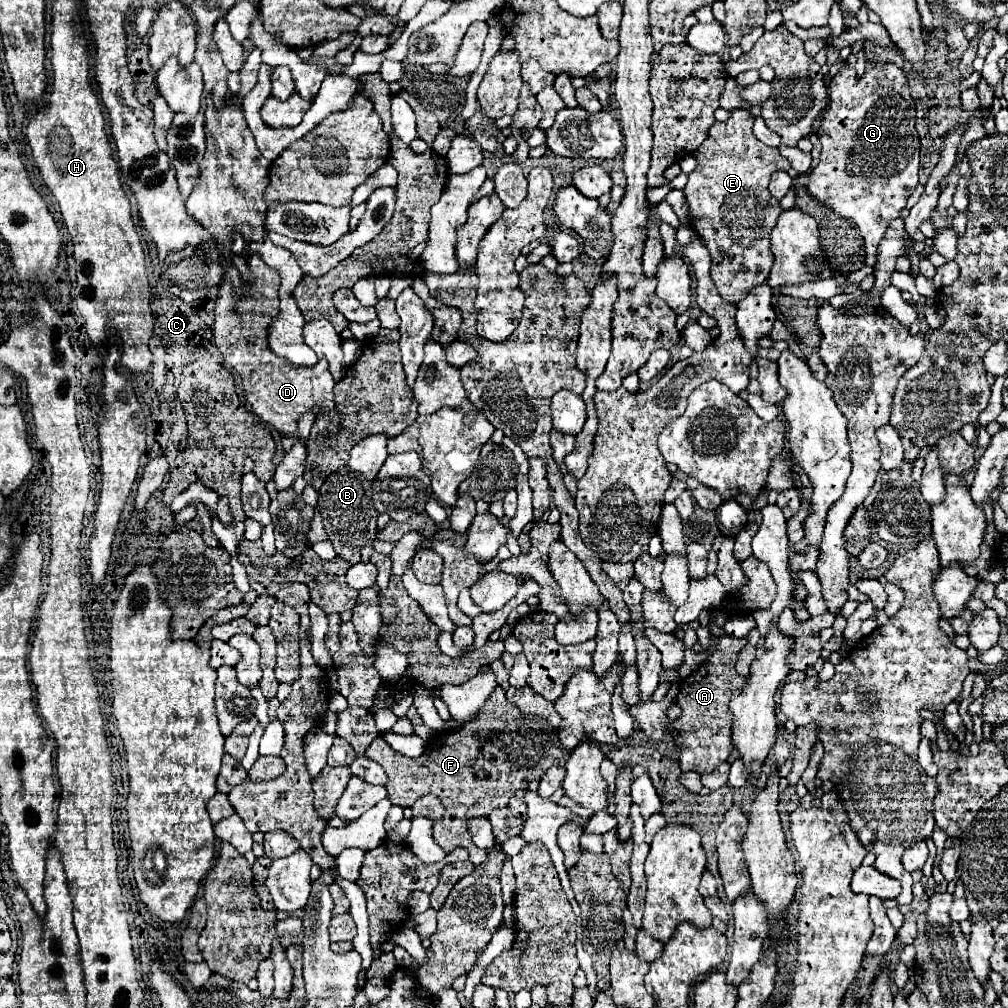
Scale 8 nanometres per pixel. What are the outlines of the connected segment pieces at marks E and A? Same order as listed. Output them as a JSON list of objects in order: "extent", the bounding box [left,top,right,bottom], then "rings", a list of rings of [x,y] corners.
[{"extent":[683,108,791,304],"rings":[[[747,108],[733,110],[727,122],[715,122],[711,128],[711,140],[705,140],[703,146],[699,146],[699,152],[695,152],[695,156],[699,166],[689,174],[689,182],[683,188],[691,210],[691,226],[699,232],[711,254],[711,278],[719,290],[719,296],[727,302],[737,304],[747,294],[747,288],[753,288],[755,284],[767,280],[769,270],[773,266],[769,234],[775,226],[777,216],[781,214],[781,208],[779,200],[769,194],[767,184],[775,170],[789,170],[791,166],[789,160],[785,160],[777,148],[769,148],[755,138],[753,116]]]},{"extent":[677,636,747,774],"rings":[[[721,636],[715,638],[717,646],[727,646],[717,650],[713,656],[709,656],[691,676],[681,680],[679,684],[679,696],[677,704],[683,710],[683,724],[689,732],[681,732],[681,770],[695,770],[699,774],[711,774],[721,762],[725,762],[731,756],[731,716],[727,716],[727,704],[731,698],[743,690],[747,680],[735,672],[735,662],[731,656],[737,658],[741,646],[747,644],[745,638],[733,638],[733,636]]]}]

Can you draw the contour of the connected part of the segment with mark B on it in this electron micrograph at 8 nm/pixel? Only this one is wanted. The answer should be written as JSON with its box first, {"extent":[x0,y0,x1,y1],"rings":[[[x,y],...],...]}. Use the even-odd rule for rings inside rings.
{"extent":[317,466,377,564],"rings":[[[343,466],[335,474],[327,476],[323,486],[319,488],[319,502],[317,510],[323,516],[323,526],[327,538],[333,542],[335,552],[349,560],[351,564],[369,562],[373,554],[373,542],[377,532],[377,510],[371,504],[371,482],[367,482],[359,472],[351,472],[351,468]]]}

